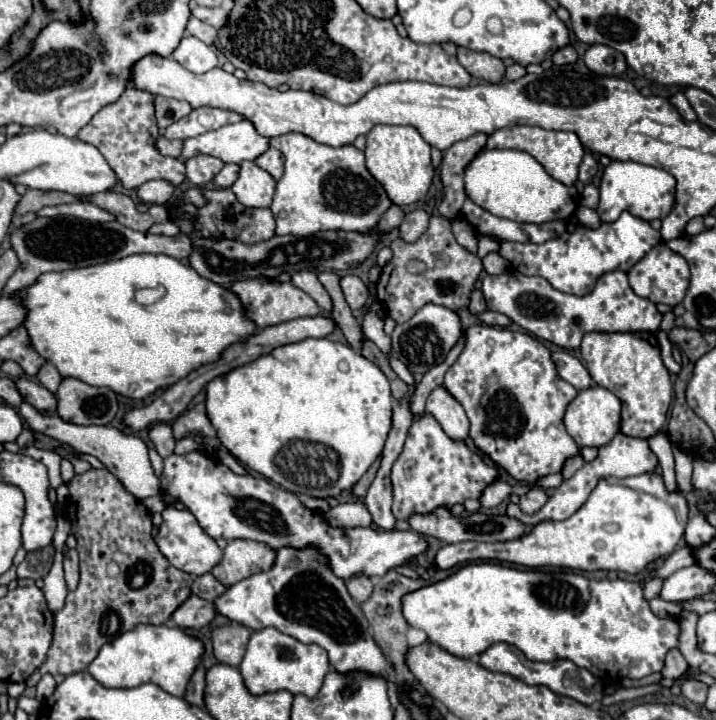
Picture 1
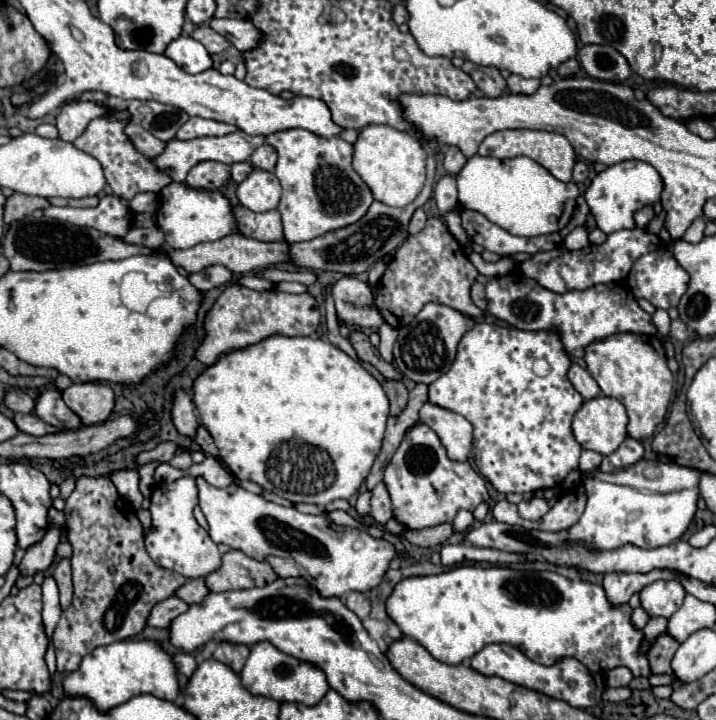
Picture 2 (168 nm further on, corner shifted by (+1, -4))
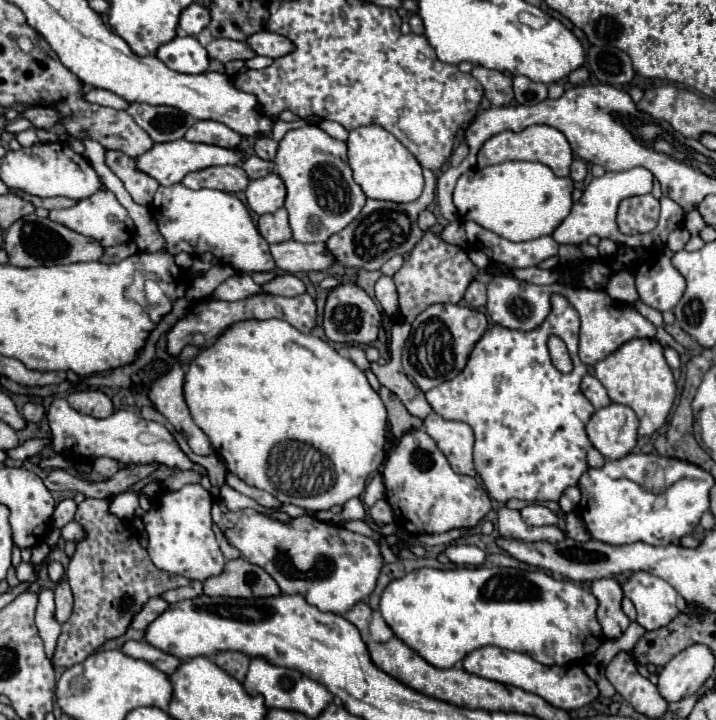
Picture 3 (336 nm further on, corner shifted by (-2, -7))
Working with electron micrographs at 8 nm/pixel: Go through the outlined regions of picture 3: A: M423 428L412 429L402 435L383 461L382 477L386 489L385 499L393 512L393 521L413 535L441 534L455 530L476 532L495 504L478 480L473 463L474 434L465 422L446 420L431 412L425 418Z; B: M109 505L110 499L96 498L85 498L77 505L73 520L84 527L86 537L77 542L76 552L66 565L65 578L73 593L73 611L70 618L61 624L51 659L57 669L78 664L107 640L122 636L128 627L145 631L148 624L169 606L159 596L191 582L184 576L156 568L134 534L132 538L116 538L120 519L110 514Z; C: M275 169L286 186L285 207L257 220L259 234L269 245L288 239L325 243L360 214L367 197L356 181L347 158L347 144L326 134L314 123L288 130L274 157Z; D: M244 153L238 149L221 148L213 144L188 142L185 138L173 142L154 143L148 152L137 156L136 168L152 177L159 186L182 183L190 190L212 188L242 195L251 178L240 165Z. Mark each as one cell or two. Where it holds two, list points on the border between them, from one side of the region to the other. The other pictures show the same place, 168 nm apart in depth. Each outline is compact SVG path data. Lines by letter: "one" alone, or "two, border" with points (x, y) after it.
A: two, border (422, 428), (457, 473), (477, 478)
B: two, border (158, 597), (149, 598), (141, 606), (129, 621), (130, 626)
C: two, border (285, 206), (288, 215), (288, 225), (291, 228), (293, 238)
D: two, border (239, 164), (203, 167), (188, 173), (181, 180), (182, 182)

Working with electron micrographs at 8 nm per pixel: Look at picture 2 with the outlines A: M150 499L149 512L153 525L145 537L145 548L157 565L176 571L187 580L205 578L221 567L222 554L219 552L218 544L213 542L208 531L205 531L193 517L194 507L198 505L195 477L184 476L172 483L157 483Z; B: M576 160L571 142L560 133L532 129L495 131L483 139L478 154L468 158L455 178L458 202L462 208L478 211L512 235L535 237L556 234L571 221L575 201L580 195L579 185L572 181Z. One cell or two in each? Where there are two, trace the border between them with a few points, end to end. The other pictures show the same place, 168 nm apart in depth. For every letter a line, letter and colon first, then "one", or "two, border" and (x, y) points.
A: one
B: two, border (477, 154), (497, 158), (529, 156), (559, 180), (571, 180)

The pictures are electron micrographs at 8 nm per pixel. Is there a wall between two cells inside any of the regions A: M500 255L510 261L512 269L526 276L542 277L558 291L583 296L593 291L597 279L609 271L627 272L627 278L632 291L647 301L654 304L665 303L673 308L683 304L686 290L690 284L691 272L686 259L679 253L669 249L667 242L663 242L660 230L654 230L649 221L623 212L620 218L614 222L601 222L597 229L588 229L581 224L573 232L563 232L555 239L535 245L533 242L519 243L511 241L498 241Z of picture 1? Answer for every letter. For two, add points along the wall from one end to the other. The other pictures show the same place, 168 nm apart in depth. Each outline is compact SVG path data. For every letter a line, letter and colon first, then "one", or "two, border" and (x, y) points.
A: two, border (662, 242), (658, 242), (626, 271)

